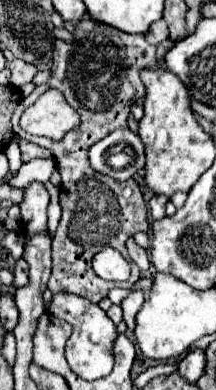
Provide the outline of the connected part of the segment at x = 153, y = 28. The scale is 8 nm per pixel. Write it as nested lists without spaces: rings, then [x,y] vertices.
[[[160,19],[160,21],[156,21],[154,25],[150,25],[150,29],[148,29],[148,33],[146,33],[146,41],[148,43],[152,43],[152,45],[160,45],[160,43],[164,43],[168,39],[168,27],[166,27],[166,21],[164,19]]]

